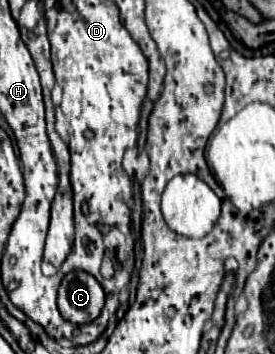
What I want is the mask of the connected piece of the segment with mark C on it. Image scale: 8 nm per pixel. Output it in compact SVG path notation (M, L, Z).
M74 270L62 278L58 290L58 310L64 320L72 324L88 324L98 318L102 308L104 290L92 274Z

